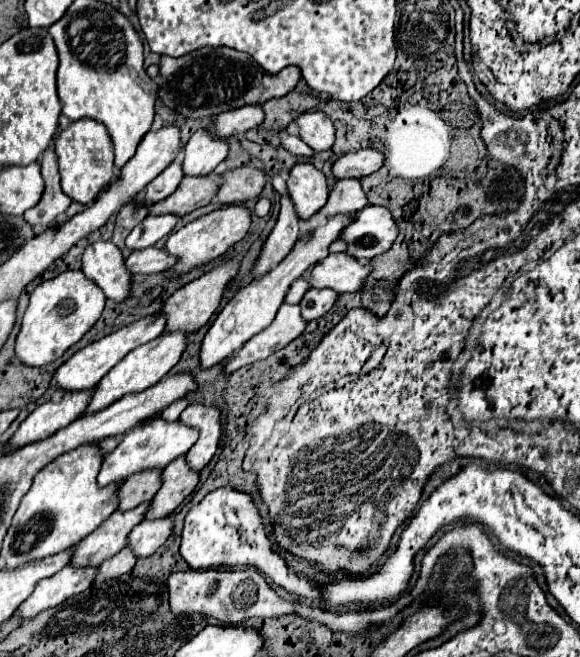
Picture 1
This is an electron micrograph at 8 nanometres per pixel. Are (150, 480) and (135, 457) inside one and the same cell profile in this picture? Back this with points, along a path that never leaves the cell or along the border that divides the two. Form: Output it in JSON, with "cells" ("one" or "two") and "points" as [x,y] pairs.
{"cells":"two","points":[[119,485],[125,483],[130,476],[145,472],[146,470],[158,469],[161,471]]}

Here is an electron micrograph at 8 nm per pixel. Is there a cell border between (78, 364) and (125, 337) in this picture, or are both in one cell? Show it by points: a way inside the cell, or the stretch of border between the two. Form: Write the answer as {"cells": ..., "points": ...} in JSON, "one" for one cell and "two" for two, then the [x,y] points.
{"cells":"one","points":[[87,364]]}

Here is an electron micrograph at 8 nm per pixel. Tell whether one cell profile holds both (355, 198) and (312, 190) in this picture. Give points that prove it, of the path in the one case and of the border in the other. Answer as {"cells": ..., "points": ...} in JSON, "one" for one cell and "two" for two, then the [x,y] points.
{"cells":"two","points":[[300,220],[310,219],[326,204],[329,190]]}

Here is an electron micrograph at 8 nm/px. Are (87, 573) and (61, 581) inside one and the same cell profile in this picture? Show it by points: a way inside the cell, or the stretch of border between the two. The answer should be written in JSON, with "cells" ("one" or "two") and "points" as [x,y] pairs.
{"cells":"one","points":[[74,579]]}

